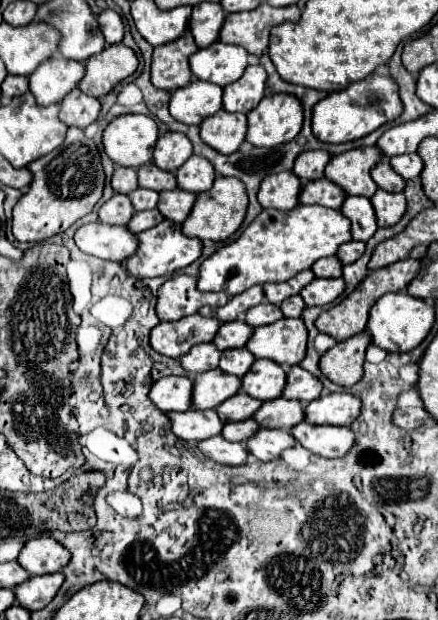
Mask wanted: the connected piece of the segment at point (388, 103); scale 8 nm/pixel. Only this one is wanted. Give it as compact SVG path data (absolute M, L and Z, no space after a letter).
M369 74L365 80L351 84L341 92L331 92L313 108L313 134L321 142L351 142L375 132L379 126L393 122L401 114L401 98L397 82L391 76Z

